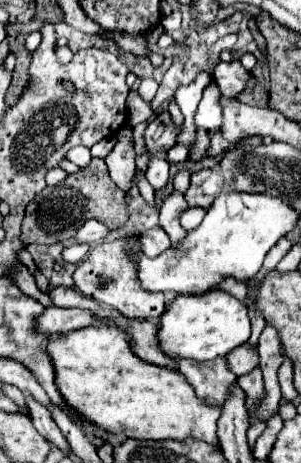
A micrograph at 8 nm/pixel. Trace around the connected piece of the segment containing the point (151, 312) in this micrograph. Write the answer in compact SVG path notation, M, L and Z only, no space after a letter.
M126 236L112 242L100 242L94 250L90 250L88 258L74 272L74 286L84 294L98 302L104 302L116 308L120 314L128 318L158 318L164 312L164 294L148 292L138 282L138 270L128 256L130 248L138 246L138 236Z

